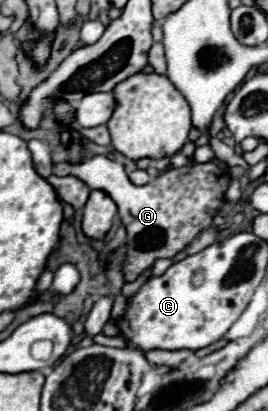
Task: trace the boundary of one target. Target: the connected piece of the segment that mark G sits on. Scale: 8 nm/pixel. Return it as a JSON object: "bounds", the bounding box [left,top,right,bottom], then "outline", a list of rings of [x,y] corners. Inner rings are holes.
{"bounds":[27,140,231,282],"outline":[[[29,140],[27,142],[35,170],[49,178],[51,174],[57,176],[77,176],[83,180],[91,190],[103,190],[107,192],[117,208],[121,222],[127,228],[127,260],[123,266],[125,280],[133,282],[145,268],[153,266],[157,258],[173,258],[177,252],[189,246],[189,242],[209,228],[213,224],[213,216],[219,212],[221,202],[225,198],[225,192],[229,188],[227,178],[231,182],[231,176],[227,174],[227,164],[221,160],[211,160],[207,164],[191,162],[183,168],[173,168],[163,172],[159,178],[147,182],[145,186],[131,184],[125,168],[121,162],[111,160],[103,154],[83,156],[77,162],[57,162],[53,160],[53,150],[43,140]]]}

